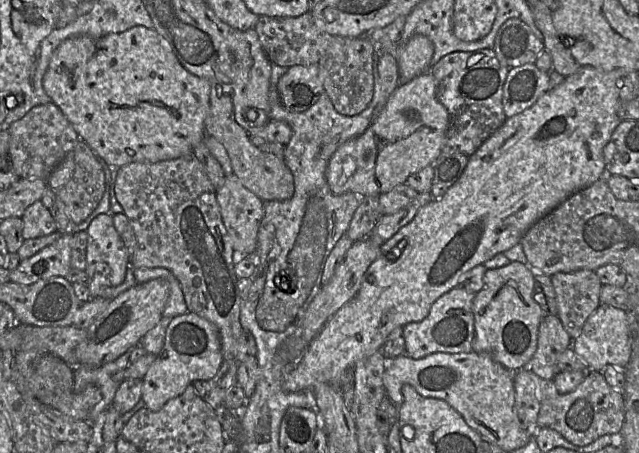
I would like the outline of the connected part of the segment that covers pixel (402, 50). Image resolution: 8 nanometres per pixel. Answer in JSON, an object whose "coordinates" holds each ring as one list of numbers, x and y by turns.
{"coordinates":[[417,34,404,43,398,43,395,47,378,48,378,50,389,53,395,58,400,85,429,71,434,45,426,36]]}

